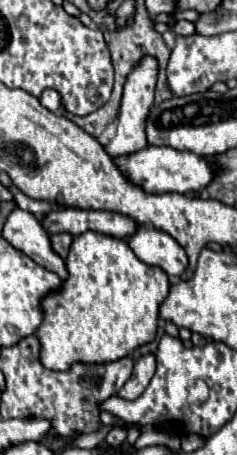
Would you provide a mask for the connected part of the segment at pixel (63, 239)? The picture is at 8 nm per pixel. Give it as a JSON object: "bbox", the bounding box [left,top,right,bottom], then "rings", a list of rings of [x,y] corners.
{"bbox":[50,233,72,259],"rings":[[[56,233],[56,235],[52,235],[50,239],[52,239],[54,251],[56,251],[62,259],[66,259],[66,257],[68,257],[70,243],[72,243],[72,235],[70,235],[70,233]]]}

